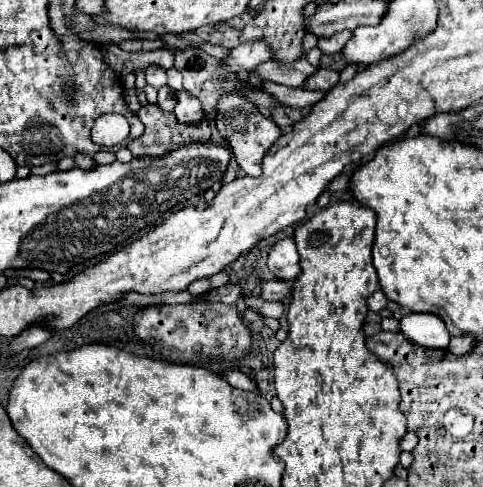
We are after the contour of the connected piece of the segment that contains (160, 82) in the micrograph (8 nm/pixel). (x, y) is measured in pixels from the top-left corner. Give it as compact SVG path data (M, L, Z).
M157 66L149 68L149 70L145 72L145 76L147 76L147 84L153 86L153 88L157 88L157 90L167 84L167 74L165 74L165 70L157 70Z

